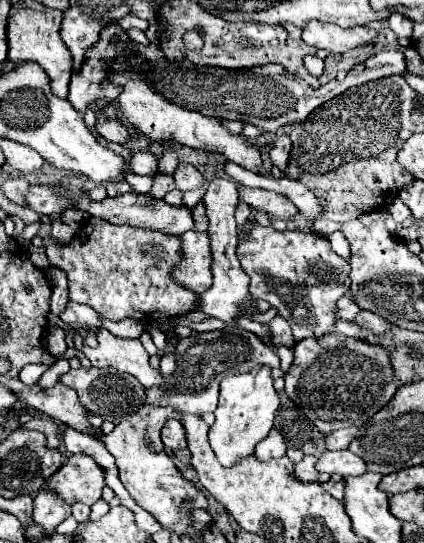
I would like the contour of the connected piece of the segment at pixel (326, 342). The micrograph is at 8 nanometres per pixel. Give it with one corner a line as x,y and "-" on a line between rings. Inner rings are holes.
339,332
297,342
295,360
285,374
285,394
319,430
323,430
323,434
339,428
363,426
393,398
395,388
399,388
399,382
393,378
389,352

